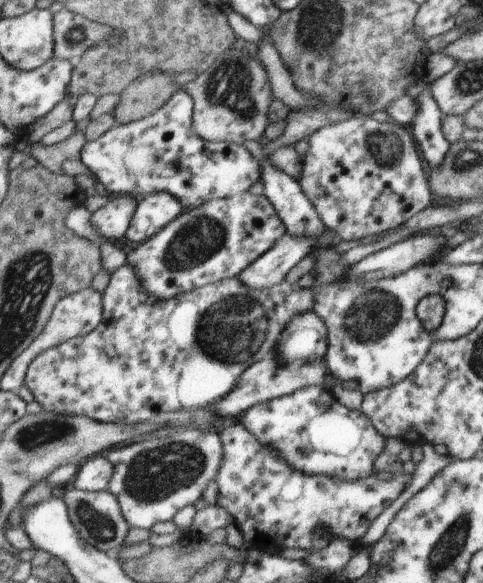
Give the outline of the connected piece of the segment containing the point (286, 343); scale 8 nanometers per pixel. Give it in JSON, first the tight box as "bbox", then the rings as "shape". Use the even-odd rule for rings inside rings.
{"bbox":[276,311,329,367],"shape":[[[315,311],[299,313],[286,324],[281,336],[276,344],[276,358],[283,367],[288,367],[291,363],[302,361],[303,363],[317,363],[326,358],[329,351],[328,328],[326,321]]]}

